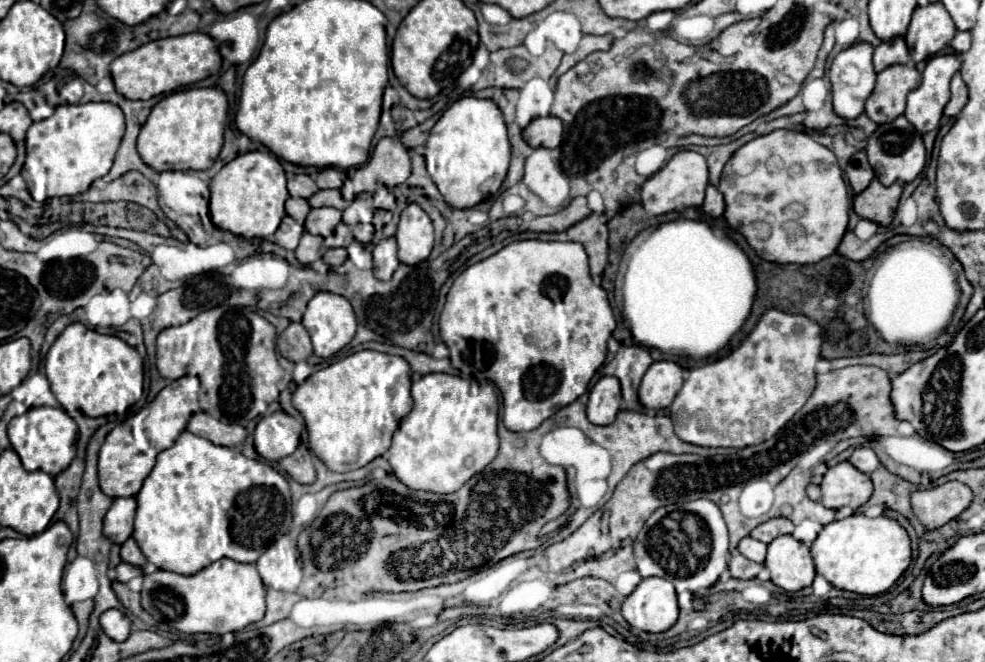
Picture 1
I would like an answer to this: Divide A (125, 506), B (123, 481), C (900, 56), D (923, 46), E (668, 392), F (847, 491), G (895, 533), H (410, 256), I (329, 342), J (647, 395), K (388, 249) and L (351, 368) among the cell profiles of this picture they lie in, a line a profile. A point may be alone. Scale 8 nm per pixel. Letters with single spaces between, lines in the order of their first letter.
A
B
C
D
E J
F
G
H
I
K
L

